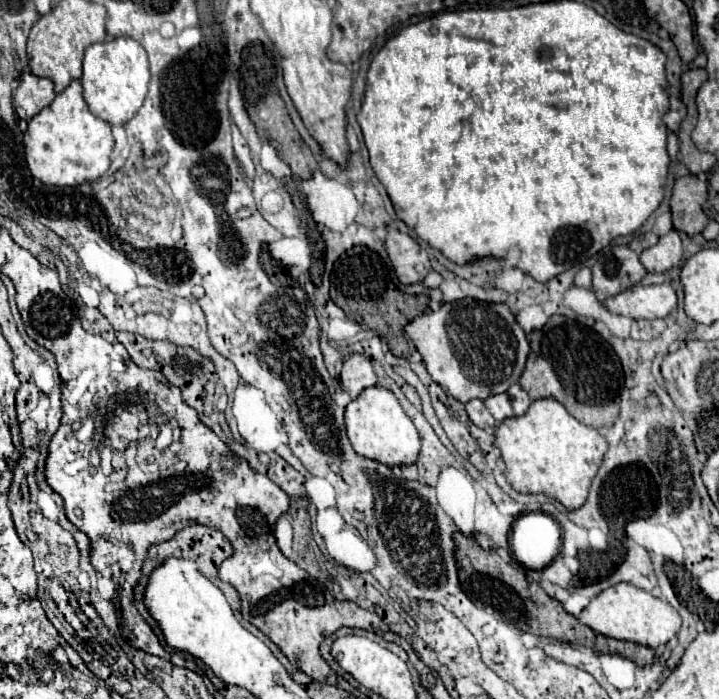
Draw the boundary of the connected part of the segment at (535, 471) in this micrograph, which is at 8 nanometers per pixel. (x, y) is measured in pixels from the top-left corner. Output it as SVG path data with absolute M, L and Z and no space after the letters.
M553 398L533 400L529 410L521 418L507 418L495 428L495 446L499 446L501 456L507 466L507 482L521 494L547 494L559 500L567 510L577 510L587 502L589 486L597 476L597 468L601 466L601 458L609 448L607 440L599 434L599 430L581 424L575 420L563 404Z

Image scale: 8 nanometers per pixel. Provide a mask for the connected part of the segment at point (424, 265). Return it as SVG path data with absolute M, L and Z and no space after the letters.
M389 226L385 248L401 284L407 286L425 280L431 270L429 256L409 234L401 234Z

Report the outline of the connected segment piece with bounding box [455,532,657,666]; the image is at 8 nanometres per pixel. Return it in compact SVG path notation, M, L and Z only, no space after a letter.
M461 532L455 534L457 544L457 568L459 568L459 582L465 590L465 594L473 602L489 604L493 606L505 620L517 624L523 632L541 636L541 638L553 638L561 642L569 642L575 646L587 646L595 650L597 654L619 654L623 658L633 660L637 666L651 666L657 660L655 650L633 644L633 642L621 642L613 638L605 638L585 624L581 624L577 618L569 616L563 606L545 594L545 590L539 586L539 582L525 578L525 570L517 564L507 564L497 552L483 550L475 540L465 538Z

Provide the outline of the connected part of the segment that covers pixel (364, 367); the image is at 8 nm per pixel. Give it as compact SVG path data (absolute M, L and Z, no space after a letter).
M351 354L343 360L341 388L351 396L351 400L355 400L361 394L361 390L375 384L377 376L369 358L365 358L363 354Z

